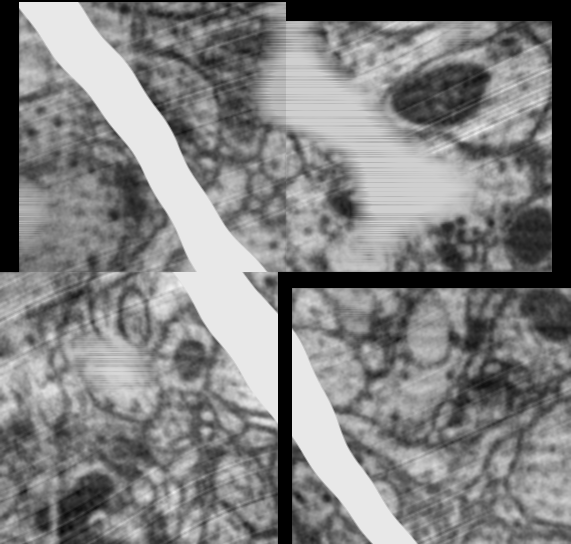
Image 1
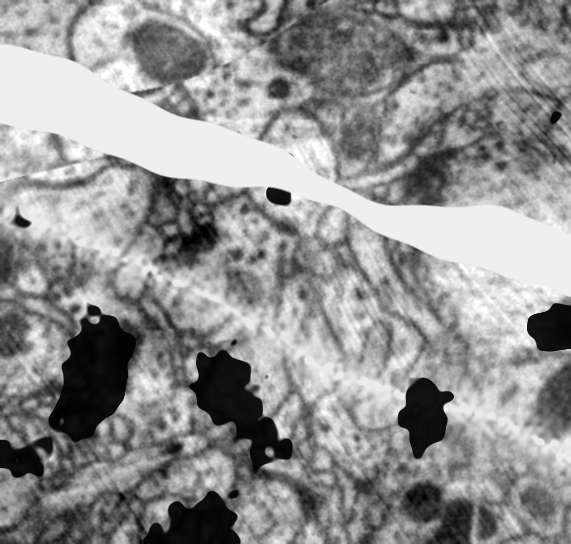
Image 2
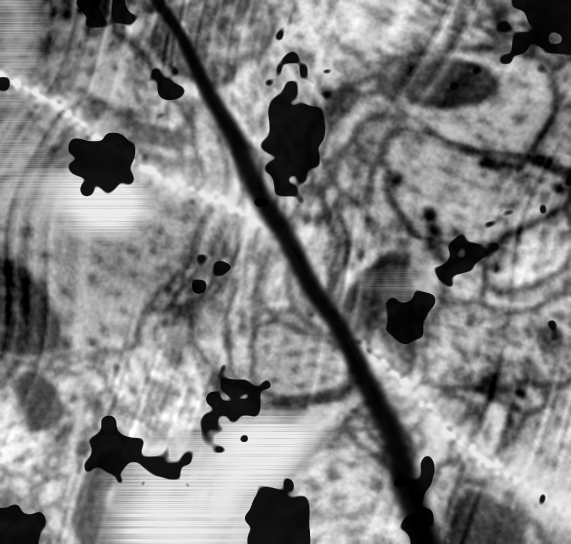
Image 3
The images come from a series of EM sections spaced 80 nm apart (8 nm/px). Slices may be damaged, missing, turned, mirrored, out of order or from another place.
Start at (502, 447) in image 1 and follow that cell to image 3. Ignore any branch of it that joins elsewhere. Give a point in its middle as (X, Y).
(489, 435)

